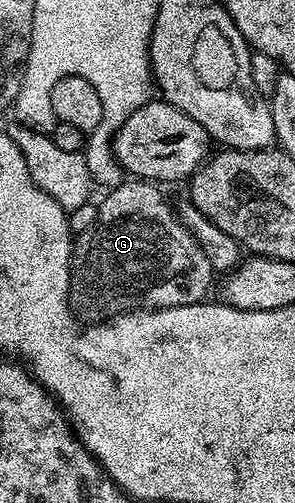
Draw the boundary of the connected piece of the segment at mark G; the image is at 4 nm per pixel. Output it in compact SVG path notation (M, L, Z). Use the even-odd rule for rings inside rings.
M124 180L118 186L108 189L103 198L103 203L98 203L95 211L95 222L84 234L78 235L73 242L71 255L71 305L77 311L80 319L91 324L98 324L104 320L110 320L116 314L129 314L140 310L164 310L166 306L193 306L197 302L204 301L211 290L211 278L213 271L209 260L205 260L205 252L201 252L199 241L183 227L176 207L167 203L167 198L162 194L160 187L150 180Z

